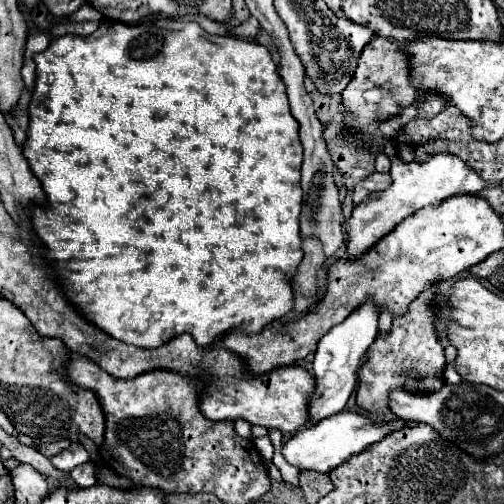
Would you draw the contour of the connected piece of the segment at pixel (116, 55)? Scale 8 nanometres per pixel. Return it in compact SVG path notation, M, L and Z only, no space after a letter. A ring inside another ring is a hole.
M159 19L155 23L143 23L143 25L135 25L135 27L129 27L129 25L119 23L119 21L109 21L109 23L101 23L101 27L87 37L69 33L69 35L63 35L59 39L53 39L53 43L47 47L47 51L35 55L35 63L37 63L37 83L35 83L35 91L33 91L31 103L29 103L29 139L25 141L23 153L25 153L33 173L41 181L41 187L43 187L47 199L49 199L49 207L33 209L33 227L37 231L39 239L47 245L49 259L53 259L57 263L57 275L63 279L63 287L65 287L65 291L69 291L69 299L73 299L73 305L81 311L81 315L85 319L89 319L93 325L97 325L105 333L113 335L115 339L121 339L125 343L145 347L145 349L159 347L161 343L167 343L169 339L183 335L183 333L193 335L193 339L199 347L209 347L215 339L219 339L223 333L227 333L233 327L239 327L245 333L257 333L267 323L283 317L285 313L289 313L293 309L293 283L291 281L293 281L293 275L295 275L295 271L301 263L301 257L303 257L301 233L299 233L299 213L301 213L301 199L303 199L303 189L301 189L303 145L301 145L301 139L299 139L299 123L295 121L295 117L289 111L289 103L287 103L287 95L285 95L285 83L283 83L279 69L277 69L277 65L275 65L267 47L259 45L257 41L211 35L205 29L201 29L195 21Z

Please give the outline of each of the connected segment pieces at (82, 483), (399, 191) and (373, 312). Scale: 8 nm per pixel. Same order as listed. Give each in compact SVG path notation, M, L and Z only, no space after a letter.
M92 462L77 466L69 474L75 484L80 488L90 487L97 483L95 464Z
M435 153L429 161L425 163L401 163L399 157L389 157L391 159L391 187L381 191L381 193L371 193L363 203L359 203L351 219L347 221L347 251L349 257L357 257L367 251L367 247L373 247L383 235L387 235L397 223L401 223L405 217L413 215L425 205L437 205L441 199L447 199L451 195L461 195L461 193L479 193L489 187L489 183L475 171L471 169L463 159L459 159L453 153Z
M367 299L343 323L335 325L333 329L327 331L327 335L321 337L319 347L315 351L315 361L313 361L313 375L317 379L317 391L313 393L311 409L309 409L311 423L331 417L345 407L357 383L357 369L359 369L361 357L367 353L367 349L373 345L377 337L377 325L379 325L379 307L373 299Z

